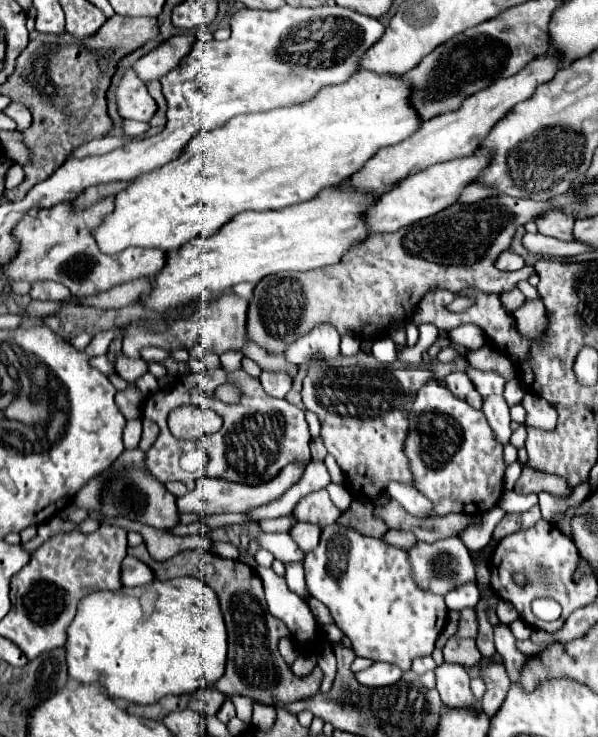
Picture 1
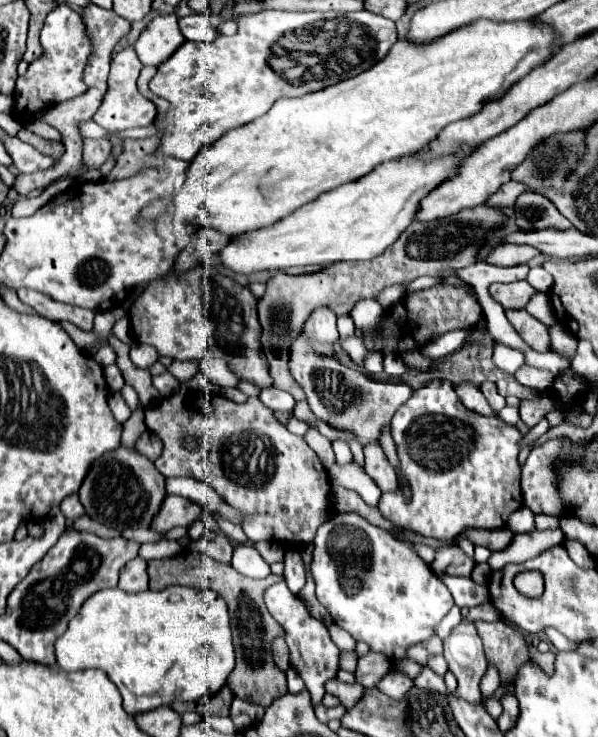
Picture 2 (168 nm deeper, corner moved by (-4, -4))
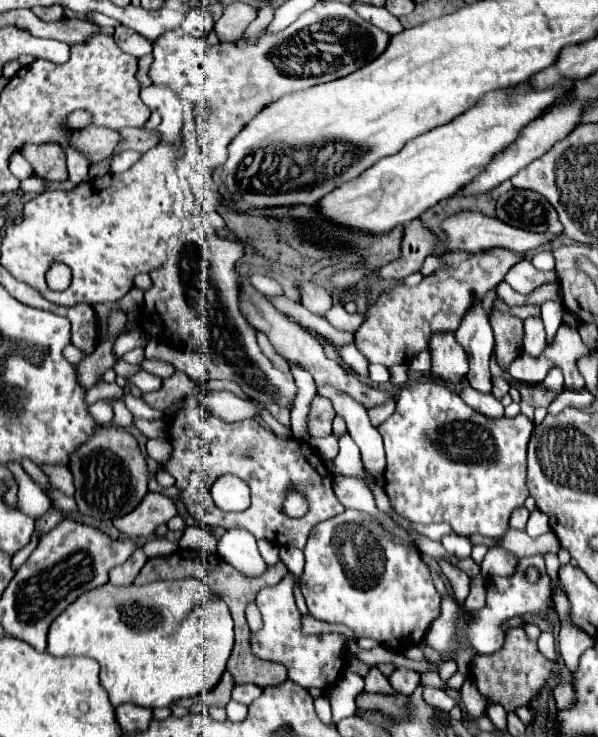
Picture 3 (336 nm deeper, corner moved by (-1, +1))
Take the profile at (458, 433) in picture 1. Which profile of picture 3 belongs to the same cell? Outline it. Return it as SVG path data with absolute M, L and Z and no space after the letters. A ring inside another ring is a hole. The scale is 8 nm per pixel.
M426 380L406 384L396 402L396 412L378 426L384 438L388 466L384 470L386 494L394 510L420 524L446 522L458 534L482 534L502 538L508 530L510 514L524 506L530 496L526 486L526 446L534 424L518 414L516 418L486 418L466 406L458 394L448 390L442 382Z

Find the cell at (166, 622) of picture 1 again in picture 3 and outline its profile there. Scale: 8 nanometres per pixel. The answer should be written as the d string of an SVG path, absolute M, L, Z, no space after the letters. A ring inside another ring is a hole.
M198 578L160 580L160 582L146 584L146 586L132 586L132 584L130 586L114 586L114 584L104 584L104 586L98 586L98 588L90 590L90 592L84 592L76 602L72 602L50 624L50 630L48 630L48 652L52 656L90 656L90 658L98 660L100 666L102 666L100 682L102 682L102 688L106 690L112 706L132 702L132 704L142 706L142 708L162 708L162 706L170 706L172 702L176 702L180 698L190 698L190 696L204 694L204 692L212 690L218 684L218 678L226 670L226 662L228 662L230 650L234 646L234 630L232 628L234 628L234 622L232 622L228 606L222 602L222 598L212 594L204 582L198 582Z

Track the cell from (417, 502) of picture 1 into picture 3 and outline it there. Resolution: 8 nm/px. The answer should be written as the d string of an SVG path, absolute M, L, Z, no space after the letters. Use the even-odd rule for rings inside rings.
M320 388L322 396L326 396L336 414L340 414L346 424L348 424L348 432L352 436L352 440L358 444L360 454L362 454L362 462L364 468L376 476L382 474L386 468L386 456L384 456L384 446L382 446L382 436L378 434L378 430L370 424L370 418L366 414L366 408L360 406L352 396L334 390L334 388Z

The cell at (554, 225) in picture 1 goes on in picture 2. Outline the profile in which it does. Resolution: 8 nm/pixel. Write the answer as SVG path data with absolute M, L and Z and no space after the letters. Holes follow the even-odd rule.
M523 193L519 195L517 203L515 203L515 219L519 229L523 231L531 231L533 229L569 229L571 221L565 219L557 207L553 207L553 203L545 197L541 197L539 193Z

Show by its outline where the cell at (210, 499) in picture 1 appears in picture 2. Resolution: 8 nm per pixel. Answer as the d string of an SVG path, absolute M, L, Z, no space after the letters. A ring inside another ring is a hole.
M167 495L165 503L161 505L161 515L157 515L153 529L155 531L169 531L173 527L189 527L195 521L201 519L201 515L205 513L205 509L197 503L191 503L185 497L175 497L175 495Z

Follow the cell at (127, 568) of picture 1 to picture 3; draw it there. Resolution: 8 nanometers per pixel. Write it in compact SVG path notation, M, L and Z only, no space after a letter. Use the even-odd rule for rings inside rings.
M136 548L132 552L132 556L124 564L120 564L120 566L116 566L116 568L110 570L110 584L116 584L116 586L128 586L128 584L132 584L132 580L138 576L138 572L146 564L146 560L148 560L146 554L140 548Z

